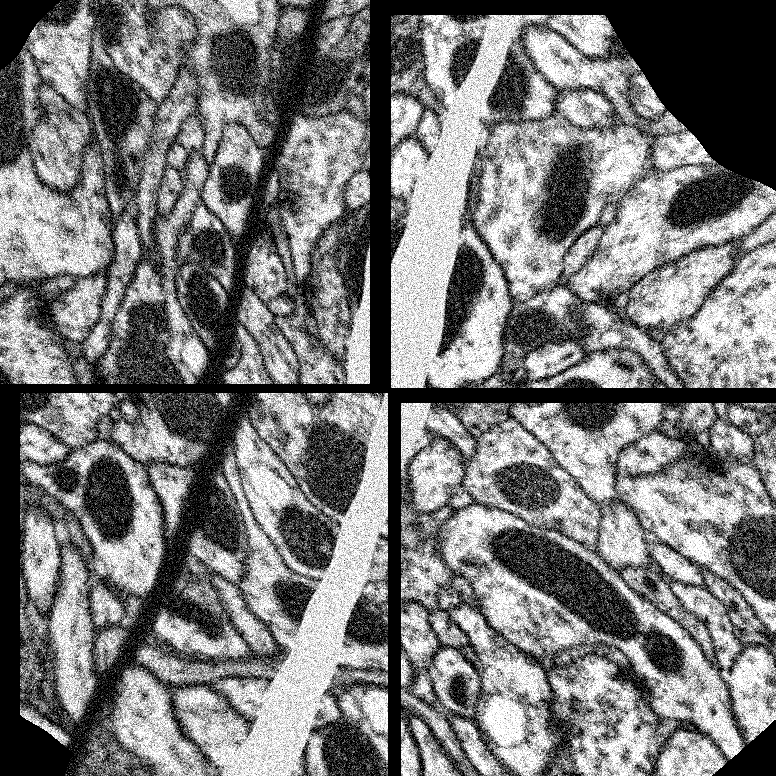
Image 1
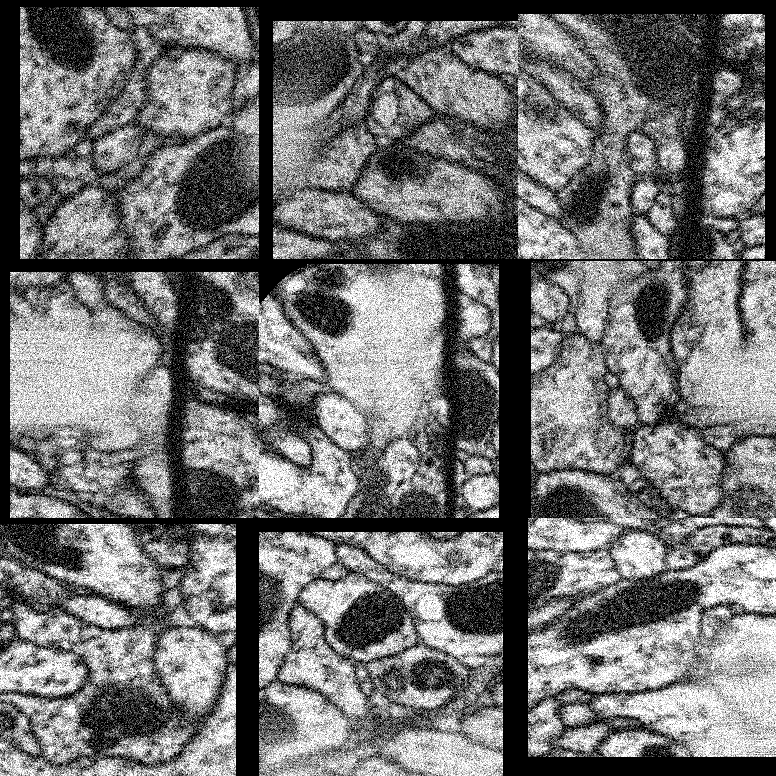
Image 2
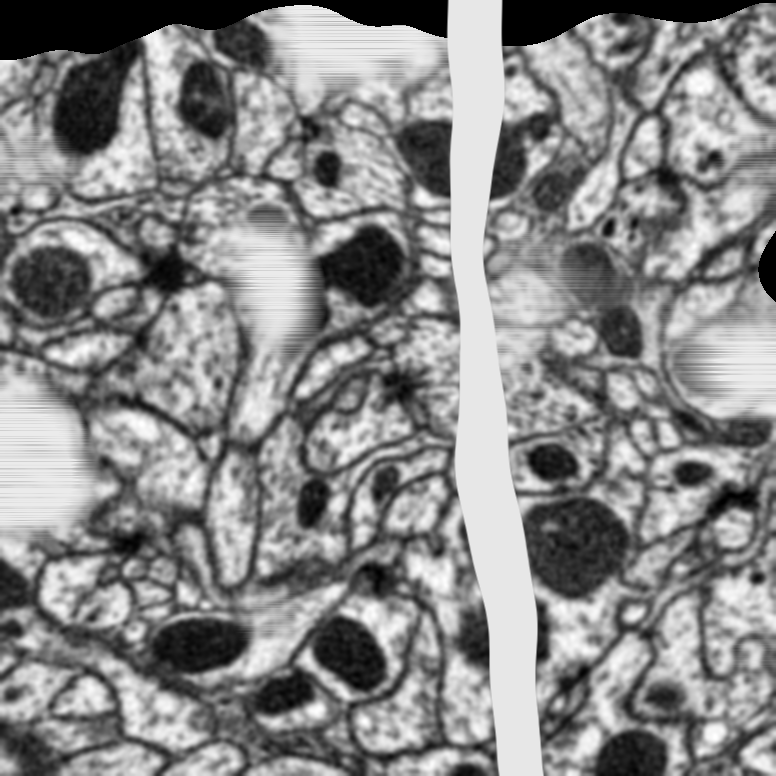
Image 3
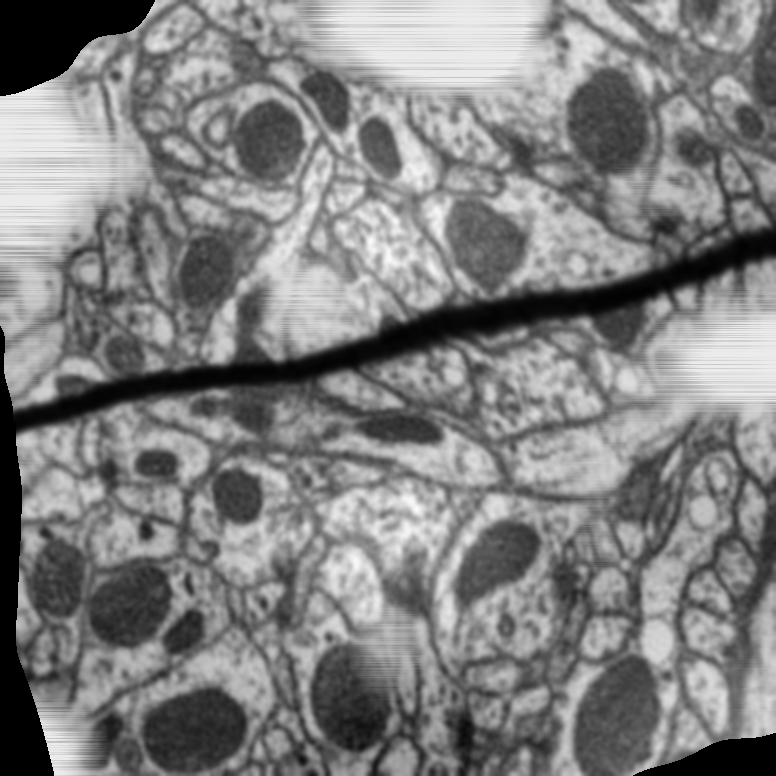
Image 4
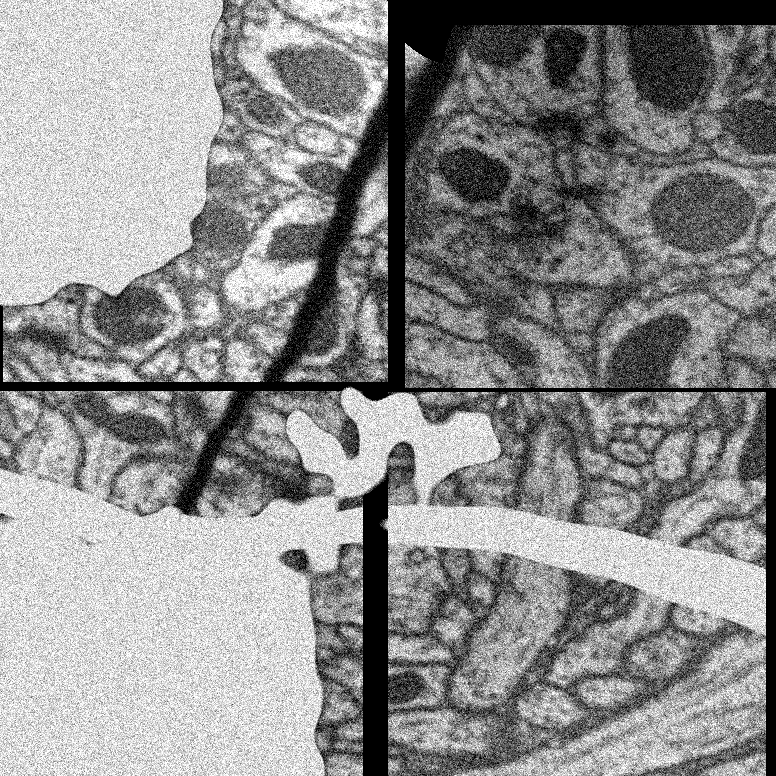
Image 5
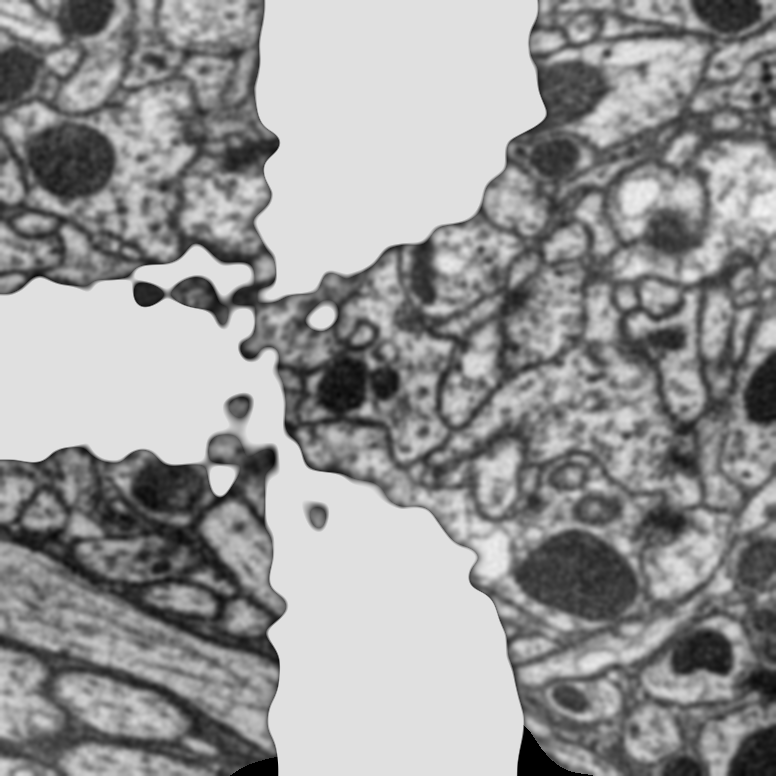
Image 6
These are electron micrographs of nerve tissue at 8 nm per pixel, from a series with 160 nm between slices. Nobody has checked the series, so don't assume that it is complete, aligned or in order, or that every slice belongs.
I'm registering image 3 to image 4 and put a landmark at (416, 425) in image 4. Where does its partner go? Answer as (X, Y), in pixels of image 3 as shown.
(282, 395)

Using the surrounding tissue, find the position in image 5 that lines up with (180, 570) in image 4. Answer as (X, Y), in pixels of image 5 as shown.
(505, 85)

